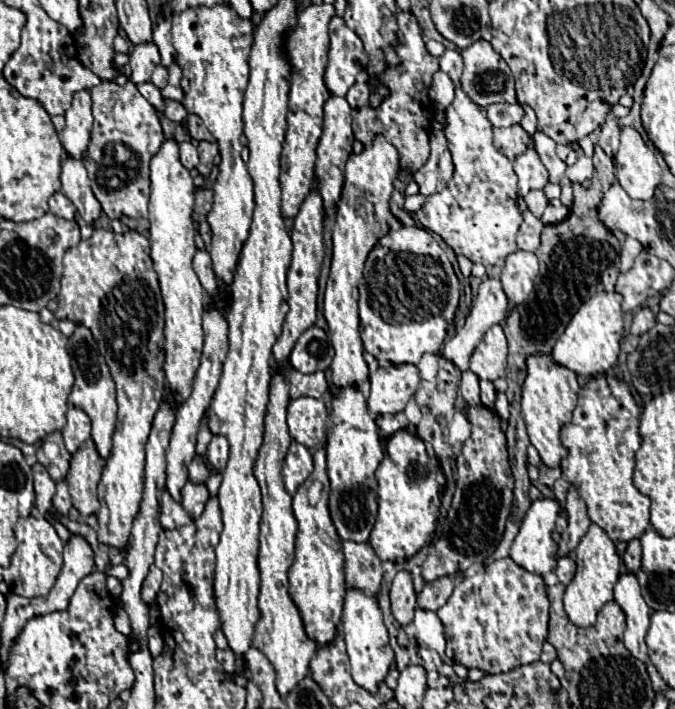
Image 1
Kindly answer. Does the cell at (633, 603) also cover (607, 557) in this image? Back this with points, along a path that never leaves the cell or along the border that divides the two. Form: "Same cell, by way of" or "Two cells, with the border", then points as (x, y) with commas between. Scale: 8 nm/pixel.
Two cells, with the border (614, 601), (614, 587), (622, 571)

